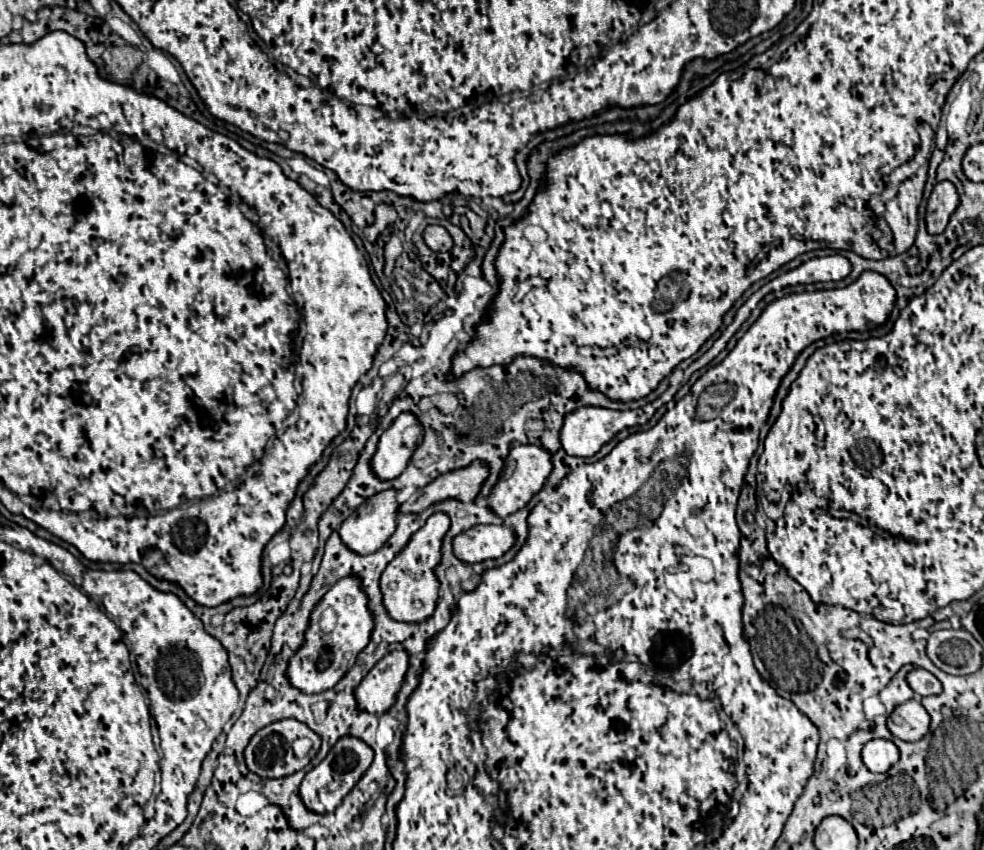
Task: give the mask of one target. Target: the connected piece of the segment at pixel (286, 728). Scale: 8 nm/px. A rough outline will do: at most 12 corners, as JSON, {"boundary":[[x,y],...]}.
{"boundary":[[278,720],[250,738],[248,770],[260,778],[284,778],[302,770],[292,742],[320,738],[298,720]]}

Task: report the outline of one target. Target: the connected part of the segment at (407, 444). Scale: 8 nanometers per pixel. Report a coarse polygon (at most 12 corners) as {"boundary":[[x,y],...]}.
{"boundary":[[400,414],[370,460],[380,480],[394,480],[422,440],[414,414]]}

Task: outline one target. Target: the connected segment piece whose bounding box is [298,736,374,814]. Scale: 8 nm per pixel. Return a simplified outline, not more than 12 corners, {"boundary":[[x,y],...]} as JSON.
{"boundary":[[346,736],[304,776],[308,810],[334,812],[374,752]]}

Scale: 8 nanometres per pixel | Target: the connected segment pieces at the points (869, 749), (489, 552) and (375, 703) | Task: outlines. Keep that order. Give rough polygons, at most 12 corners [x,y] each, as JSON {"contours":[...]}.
{"contours":[[[870,740],[862,760],[870,772],[886,772],[900,752],[892,740]],[[472,526],[452,540],[462,562],[500,558],[514,544],[506,526]],[[408,652],[376,662],[354,688],[358,710],[384,714],[396,702]]]}

